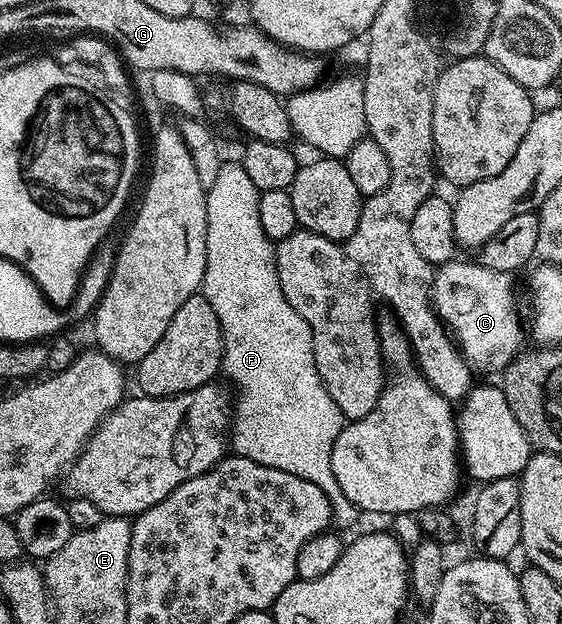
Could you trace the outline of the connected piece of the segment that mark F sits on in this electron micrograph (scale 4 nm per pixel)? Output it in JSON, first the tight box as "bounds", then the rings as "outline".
{"bounds":[200,162,359,529],"outline":[[[239,162],[222,163],[219,178],[215,178],[215,186],[208,188],[205,193],[207,266],[205,267],[205,277],[201,283],[200,291],[207,298],[207,302],[211,302],[211,306],[219,318],[219,326],[221,327],[221,372],[237,387],[237,400],[235,396],[231,404],[231,448],[236,455],[251,458],[251,462],[259,462],[263,466],[271,466],[275,470],[287,470],[287,474],[295,474],[299,478],[307,478],[307,482],[315,482],[315,486],[319,486],[319,490],[323,490],[323,494],[327,494],[329,504],[333,507],[332,523],[338,524],[338,526],[336,525],[338,529],[349,528],[356,522],[357,516],[359,517],[359,510],[350,502],[347,494],[343,494],[343,490],[339,490],[339,482],[335,482],[335,474],[331,470],[331,462],[329,461],[329,455],[335,446],[335,438],[339,438],[339,434],[345,428],[347,421],[345,415],[339,410],[339,406],[335,406],[331,394],[327,394],[327,386],[323,386],[323,378],[319,378],[319,370],[315,366],[315,358],[313,357],[311,326],[307,326],[307,322],[303,322],[303,318],[299,318],[299,314],[295,314],[291,302],[287,302],[287,298],[283,298],[283,290],[279,286],[279,274],[277,273],[275,244],[274,241],[267,238],[267,234],[263,234],[263,225],[259,222],[260,197],[261,193],[258,192],[255,182],[251,182],[251,178],[247,178],[247,170],[243,170],[243,166]]]}

